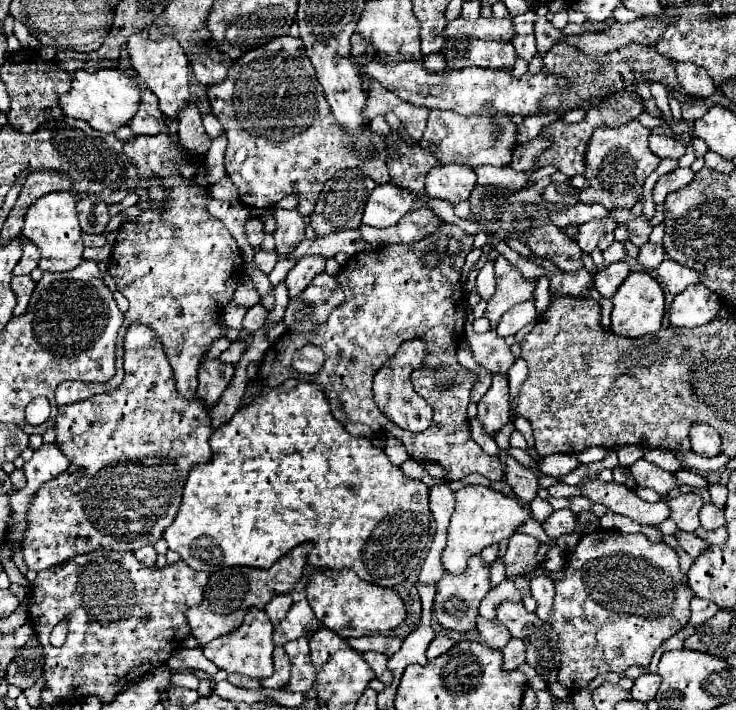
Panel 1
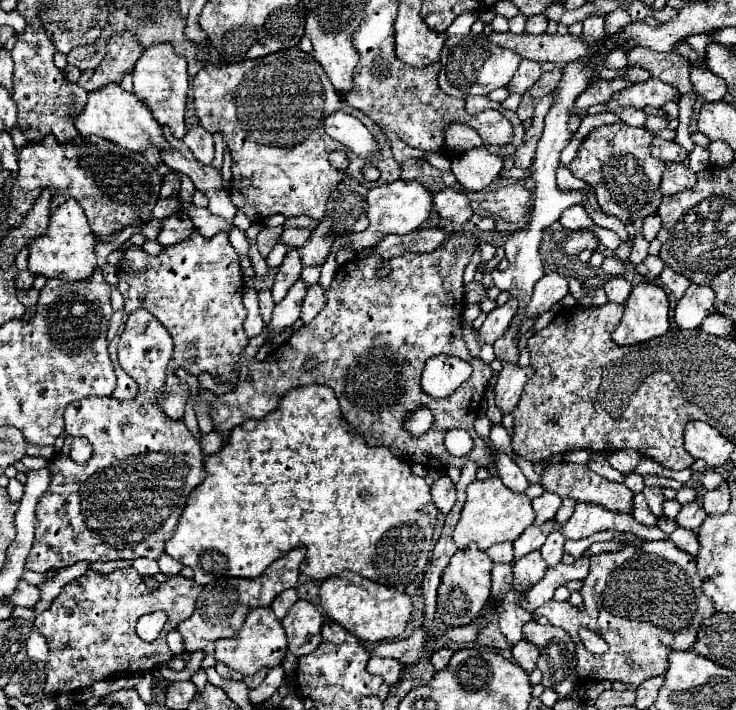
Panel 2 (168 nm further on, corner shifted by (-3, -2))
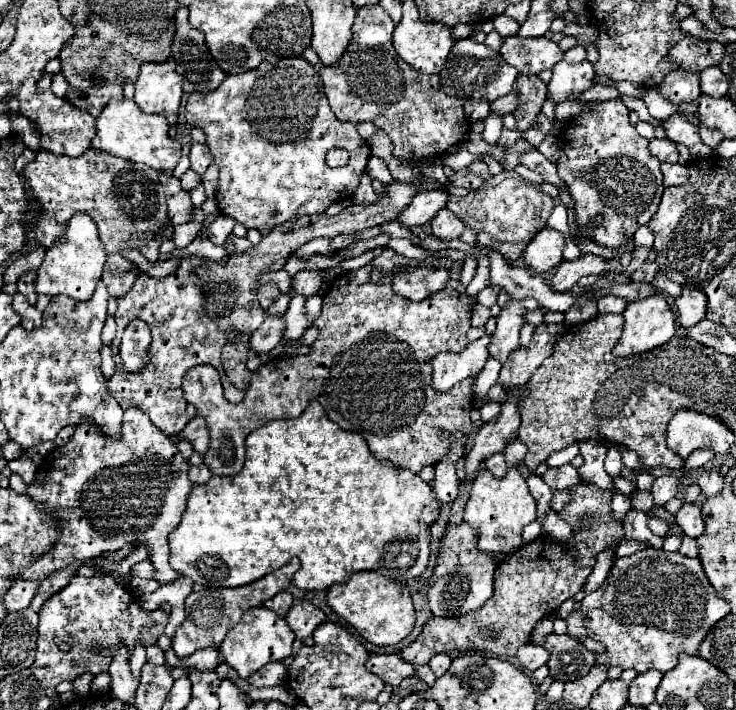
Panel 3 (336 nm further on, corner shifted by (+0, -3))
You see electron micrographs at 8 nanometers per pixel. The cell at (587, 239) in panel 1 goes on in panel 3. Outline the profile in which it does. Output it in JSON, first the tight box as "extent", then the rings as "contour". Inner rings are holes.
{"extent":[522,228,564,274],"contour":[[[544,228],[526,246],[522,258],[530,270],[546,274],[562,262],[562,248],[564,248],[564,236],[558,230]]]}

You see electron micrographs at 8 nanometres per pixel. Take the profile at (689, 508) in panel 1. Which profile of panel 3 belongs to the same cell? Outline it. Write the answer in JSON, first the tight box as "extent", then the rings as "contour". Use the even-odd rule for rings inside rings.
{"extent":[676,504,704,538],"contour":[[[684,504],[676,514],[676,522],[690,538],[698,538],[704,532],[704,520],[698,504]]]}

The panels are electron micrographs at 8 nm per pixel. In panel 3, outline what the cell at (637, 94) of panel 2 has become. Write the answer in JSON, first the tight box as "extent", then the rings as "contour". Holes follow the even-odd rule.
{"extent":[658,72,700,104],"contour":[[[670,72],[666,80],[658,86],[660,94],[666,96],[672,104],[682,104],[696,100],[700,96],[700,74],[698,72]]]}

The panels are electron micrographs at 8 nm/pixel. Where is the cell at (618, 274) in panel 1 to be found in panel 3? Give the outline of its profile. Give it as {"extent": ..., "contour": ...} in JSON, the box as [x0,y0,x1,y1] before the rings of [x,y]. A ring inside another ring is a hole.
{"extent":[598,296,626,314],"contour":[[[604,296],[598,300],[598,314],[622,314],[626,308],[626,300],[618,296]]]}

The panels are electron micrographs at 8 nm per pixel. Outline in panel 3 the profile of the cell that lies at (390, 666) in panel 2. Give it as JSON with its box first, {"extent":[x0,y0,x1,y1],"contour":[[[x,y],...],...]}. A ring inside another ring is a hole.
{"extent":[366,654,416,686],"contour":[[[372,654],[366,662],[366,668],[390,686],[398,686],[408,676],[416,676],[414,666],[402,660],[398,654]]]}

